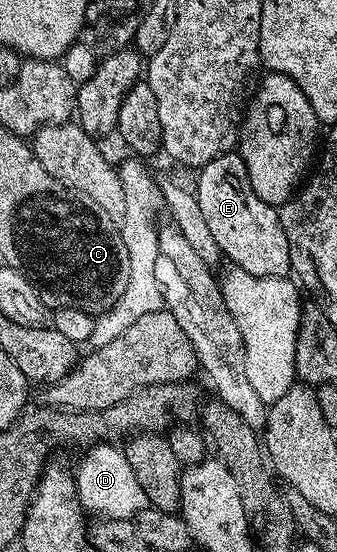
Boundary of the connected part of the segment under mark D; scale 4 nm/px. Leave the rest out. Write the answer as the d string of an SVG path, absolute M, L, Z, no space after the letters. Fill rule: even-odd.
M111 441L95 443L83 451L84 459L80 467L75 467L76 495L80 497L80 505L89 515L105 518L135 519L143 510L149 509L146 492L142 492L142 484L138 484L138 476L134 476L134 468L130 460L126 460L123 449Z

